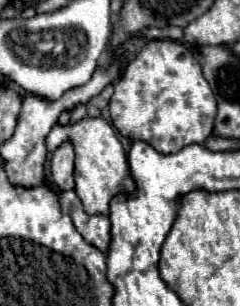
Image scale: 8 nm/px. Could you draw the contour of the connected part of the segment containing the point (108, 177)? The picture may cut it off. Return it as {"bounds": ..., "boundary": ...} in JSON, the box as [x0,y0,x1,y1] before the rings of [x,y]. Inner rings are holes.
{"bounds":[45,117,134,215],"boundary":[[[84,117],[76,123],[68,123],[68,125],[56,123],[46,137],[45,143],[48,151],[55,151],[63,143],[72,143],[76,193],[78,193],[86,213],[108,215],[110,197],[114,197],[114,193],[122,193],[122,189],[130,189],[130,185],[134,185],[134,181],[130,181],[130,173],[128,173],[128,165],[126,165],[126,151],[114,133],[114,127],[104,117]]]}

